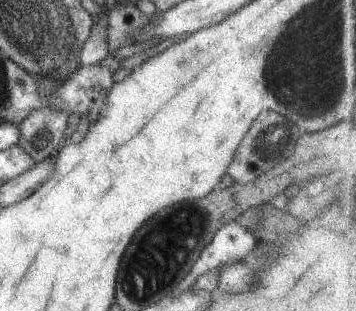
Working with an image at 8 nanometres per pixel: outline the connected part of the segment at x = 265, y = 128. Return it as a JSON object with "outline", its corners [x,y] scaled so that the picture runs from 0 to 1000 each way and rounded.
{"outline":[[[758,350],[733,354],[730,367],[708,386],[708,399],[697,405],[691,431],[674,447],[632,556],[652,572],[657,588],[683,595],[708,585],[736,556],[792,527],[815,505],[831,469],[831,450],[851,428],[857,428],[854,415],[840,415],[784,360]]]}

